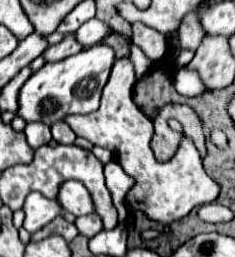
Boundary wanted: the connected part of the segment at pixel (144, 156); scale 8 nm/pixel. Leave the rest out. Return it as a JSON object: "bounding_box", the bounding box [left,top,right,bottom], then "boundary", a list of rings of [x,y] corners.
{"bounding_box":[65,61,155,175],"boundary":[[[115,61],[111,77],[103,89],[101,107],[93,113],[73,115],[65,119],[65,123],[77,133],[77,137],[83,137],[93,145],[111,149],[127,175],[137,175],[137,167],[143,167],[143,163],[155,161],[153,151],[149,147],[149,141],[153,135],[153,123],[133,103],[133,85],[135,85],[135,69],[131,61]]]}

